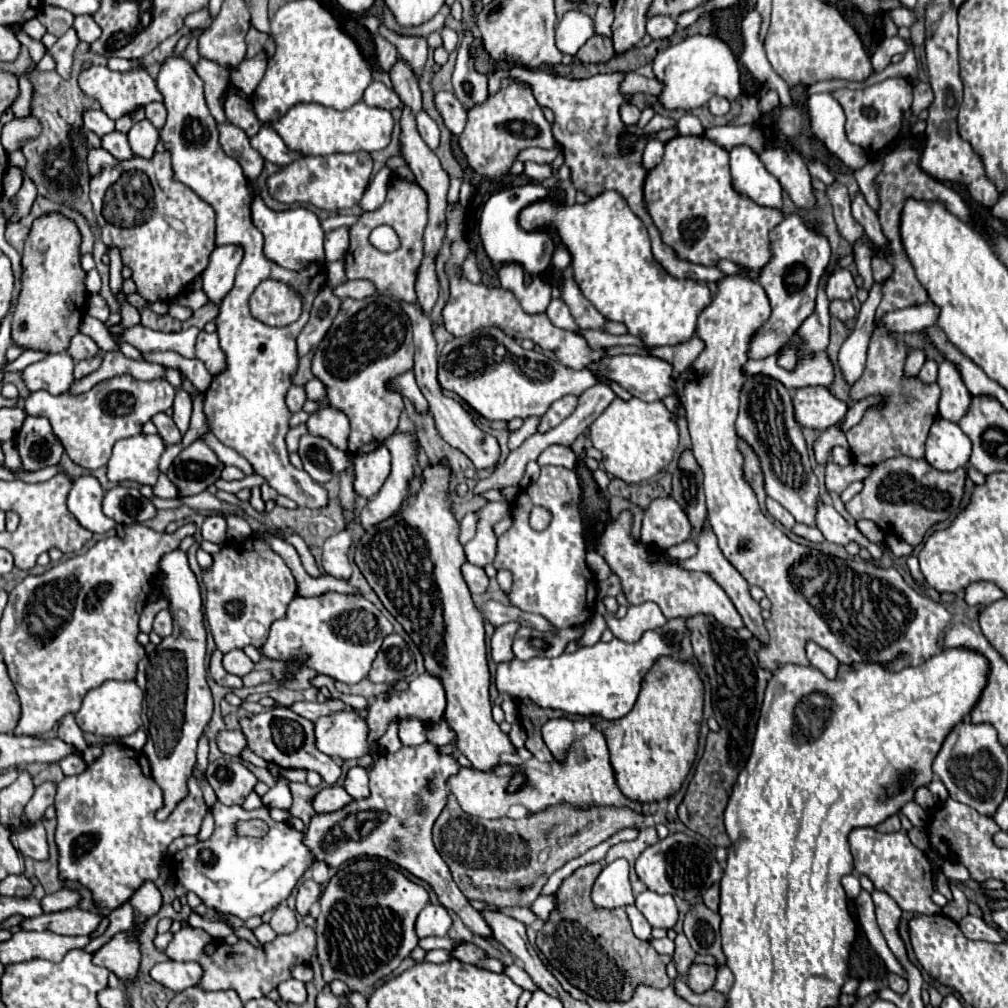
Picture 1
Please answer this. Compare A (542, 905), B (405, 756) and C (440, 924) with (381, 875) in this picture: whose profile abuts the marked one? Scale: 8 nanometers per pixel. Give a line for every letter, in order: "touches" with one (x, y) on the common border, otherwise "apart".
A: apart
B: touches (361, 857)
C: touches (415, 922)

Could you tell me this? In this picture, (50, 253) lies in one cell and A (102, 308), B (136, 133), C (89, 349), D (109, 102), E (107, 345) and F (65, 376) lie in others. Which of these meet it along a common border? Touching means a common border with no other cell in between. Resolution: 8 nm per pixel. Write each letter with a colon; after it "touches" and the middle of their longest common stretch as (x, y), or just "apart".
A: touches (86, 305)
B: apart
C: touches (71, 340)
D: apart
E: touches (81, 322)
F: touches (57, 352)

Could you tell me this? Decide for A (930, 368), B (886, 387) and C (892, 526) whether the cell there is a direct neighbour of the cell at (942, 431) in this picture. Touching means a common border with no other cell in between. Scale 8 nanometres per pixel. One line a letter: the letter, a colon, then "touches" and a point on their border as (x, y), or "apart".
A: apart
B: touches (927, 436)
C: touches (942, 471)

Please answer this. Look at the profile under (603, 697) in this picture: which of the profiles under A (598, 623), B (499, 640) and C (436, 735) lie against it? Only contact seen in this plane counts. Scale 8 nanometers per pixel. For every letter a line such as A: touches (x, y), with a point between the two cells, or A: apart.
A: touches (590, 645)
B: touches (506, 661)
C: apart

